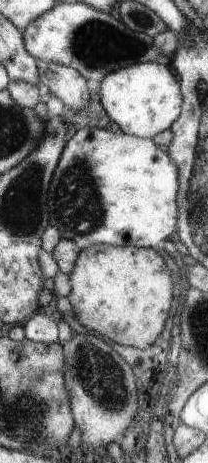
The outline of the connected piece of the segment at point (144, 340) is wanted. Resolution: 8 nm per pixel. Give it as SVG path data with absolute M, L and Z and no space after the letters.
M91 245L79 252L69 280L71 314L95 335L103 335L119 345L145 349L163 333L173 301L173 279L157 250Z

